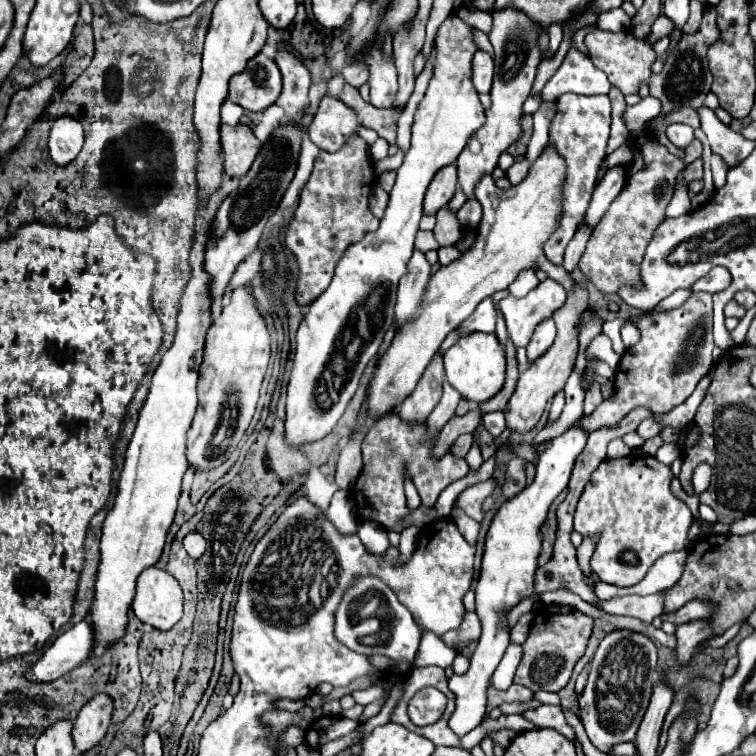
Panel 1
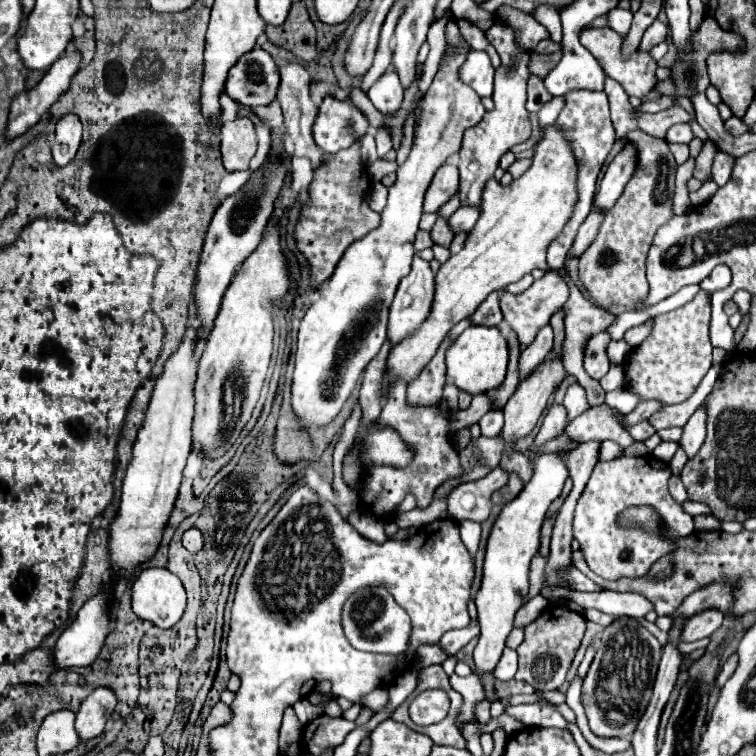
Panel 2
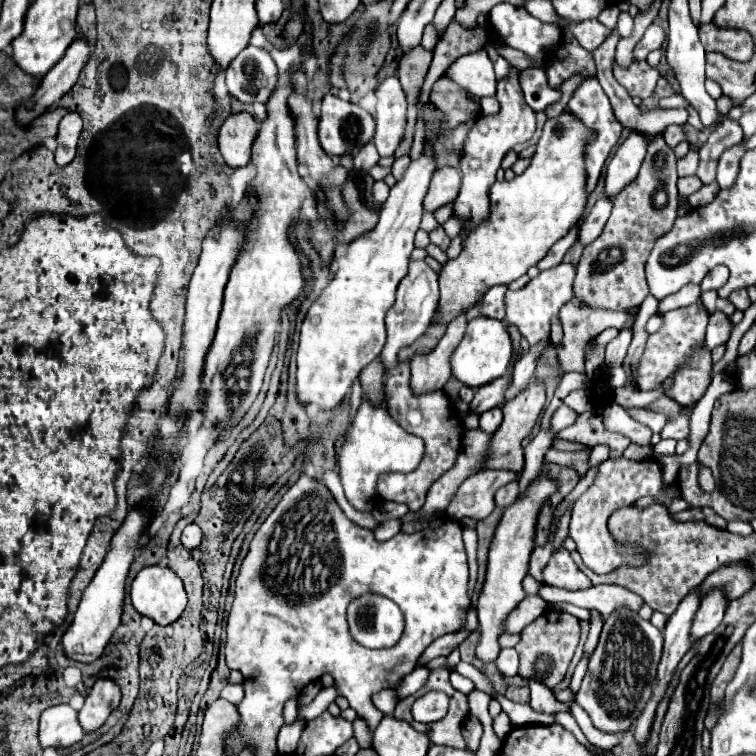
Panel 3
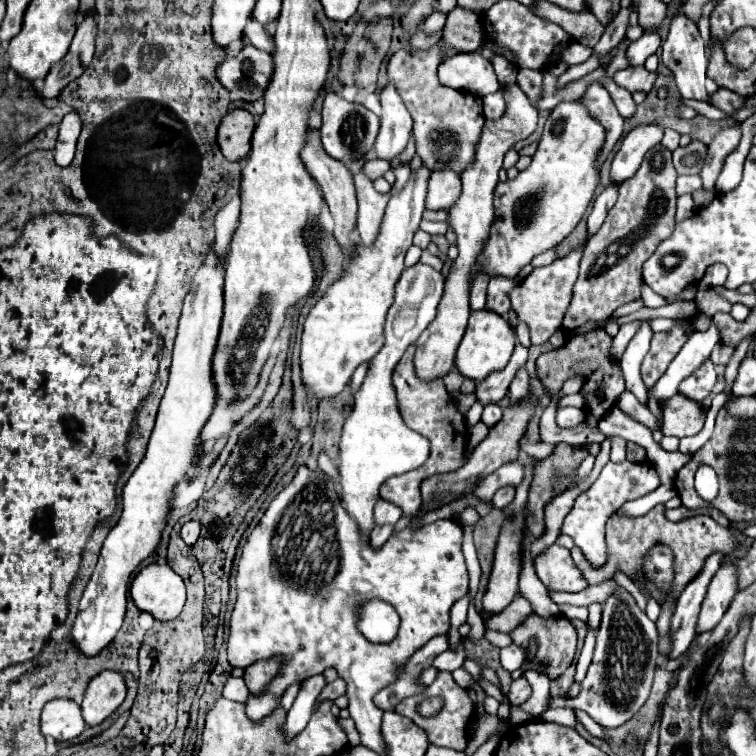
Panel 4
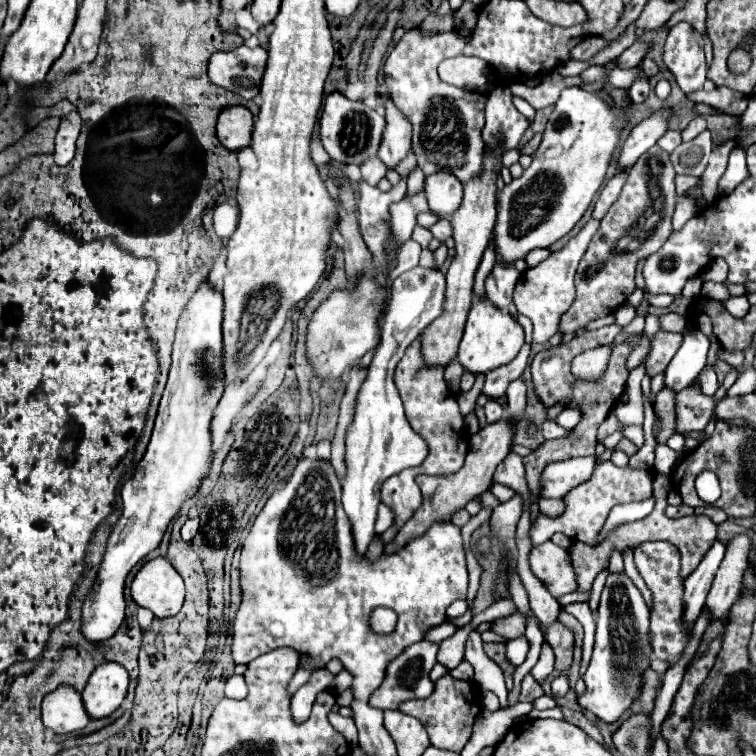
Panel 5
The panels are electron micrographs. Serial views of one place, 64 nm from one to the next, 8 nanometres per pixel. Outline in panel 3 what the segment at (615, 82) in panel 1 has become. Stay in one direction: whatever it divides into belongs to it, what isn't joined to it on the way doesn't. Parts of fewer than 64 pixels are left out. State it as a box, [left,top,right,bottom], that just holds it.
[572,20,658,98]

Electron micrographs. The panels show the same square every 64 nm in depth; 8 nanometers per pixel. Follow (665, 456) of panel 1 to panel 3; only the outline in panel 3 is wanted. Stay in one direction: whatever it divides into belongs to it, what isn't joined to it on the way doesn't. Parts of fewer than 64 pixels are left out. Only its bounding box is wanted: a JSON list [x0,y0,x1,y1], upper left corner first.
[652,440,676,456]

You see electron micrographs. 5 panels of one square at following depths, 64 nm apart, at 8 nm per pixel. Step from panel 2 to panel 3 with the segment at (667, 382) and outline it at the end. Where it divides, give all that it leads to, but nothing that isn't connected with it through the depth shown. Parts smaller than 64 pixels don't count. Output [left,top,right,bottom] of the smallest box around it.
[636,300,712,404]

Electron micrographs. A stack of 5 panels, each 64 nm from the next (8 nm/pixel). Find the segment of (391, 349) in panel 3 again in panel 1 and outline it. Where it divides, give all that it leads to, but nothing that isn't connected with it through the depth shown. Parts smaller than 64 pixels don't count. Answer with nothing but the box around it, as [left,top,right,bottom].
[396,250,430,326]

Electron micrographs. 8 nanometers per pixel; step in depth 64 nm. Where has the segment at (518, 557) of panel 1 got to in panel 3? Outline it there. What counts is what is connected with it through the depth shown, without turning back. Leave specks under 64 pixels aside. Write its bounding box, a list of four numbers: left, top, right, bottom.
[450,472,556,696]

